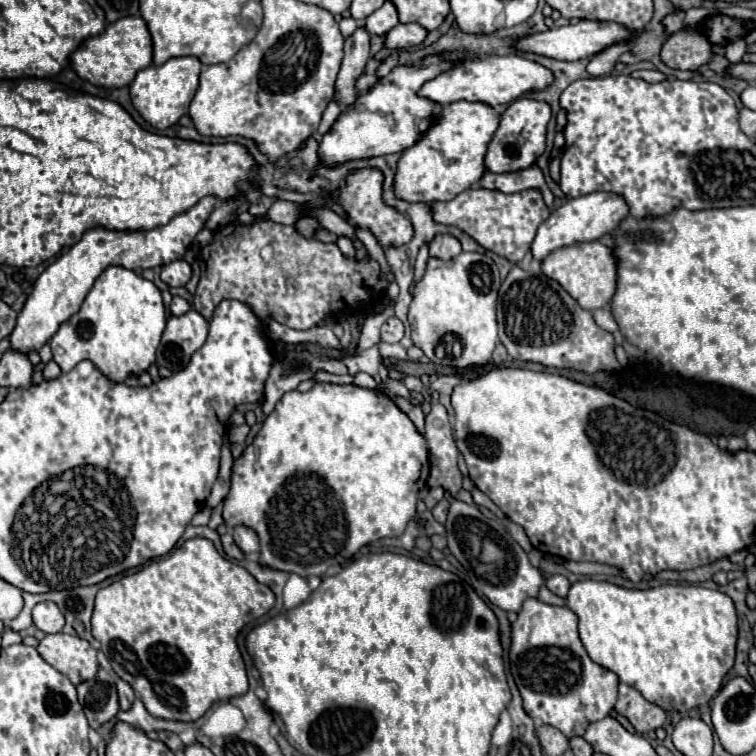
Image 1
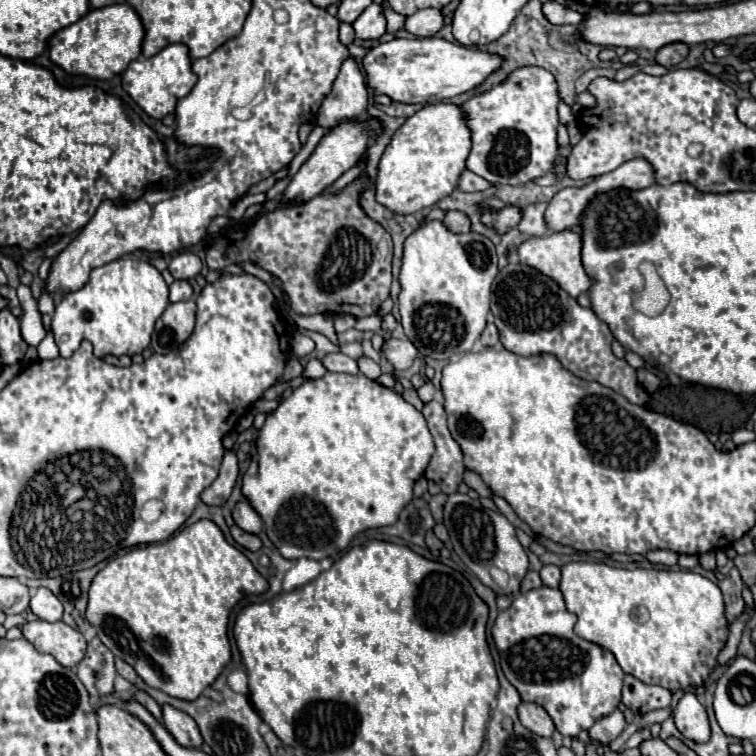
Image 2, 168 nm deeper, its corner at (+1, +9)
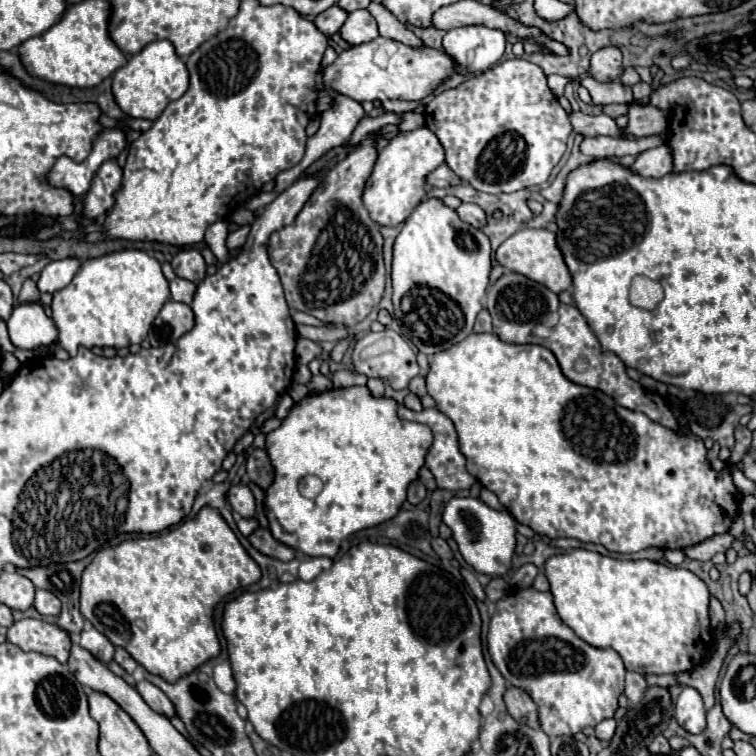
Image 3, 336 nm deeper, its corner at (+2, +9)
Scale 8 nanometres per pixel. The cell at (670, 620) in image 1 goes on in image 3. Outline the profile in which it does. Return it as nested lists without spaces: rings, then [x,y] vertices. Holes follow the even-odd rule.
[[[571,550],[567,554],[559,554],[547,560],[545,564],[545,574],[549,578],[551,584],[551,594],[555,598],[555,606],[557,606],[557,614],[561,616],[561,620],[587,644],[597,646],[597,648],[613,648],[625,662],[625,668],[631,672],[637,672],[641,676],[647,674],[681,674],[681,672],[689,672],[693,670],[697,664],[701,664],[705,660],[705,652],[711,652],[707,640],[703,634],[713,634],[711,632],[711,618],[709,618],[709,600],[711,600],[711,592],[707,588],[707,584],[693,572],[679,568],[679,566],[665,566],[665,564],[657,564],[651,560],[615,560],[609,556],[601,556],[597,552],[589,552],[589,550]]]

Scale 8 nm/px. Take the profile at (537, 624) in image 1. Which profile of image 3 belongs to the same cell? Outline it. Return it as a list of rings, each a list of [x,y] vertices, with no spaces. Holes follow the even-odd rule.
[[[523,588],[499,600],[495,604],[495,612],[489,624],[487,650],[497,670],[503,674],[503,678],[509,684],[525,690],[533,698],[533,702],[539,708],[541,728],[549,736],[551,734],[573,736],[581,732],[585,726],[597,726],[601,720],[613,718],[617,710],[617,698],[623,694],[623,680],[625,680],[623,660],[615,650],[595,648],[585,640],[577,638],[573,630],[567,624],[563,624],[563,620],[557,616],[551,592]]]

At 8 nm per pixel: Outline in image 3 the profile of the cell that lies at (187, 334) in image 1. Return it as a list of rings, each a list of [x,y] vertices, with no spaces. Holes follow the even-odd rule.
[[[167,300],[151,328],[149,342],[151,346],[175,344],[191,328],[193,328],[193,310],[187,304]]]

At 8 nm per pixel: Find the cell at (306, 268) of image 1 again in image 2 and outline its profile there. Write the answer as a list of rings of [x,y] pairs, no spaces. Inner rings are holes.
[[[360,174],[338,194],[326,190],[306,204],[276,208],[260,216],[248,230],[234,230],[220,236],[208,250],[208,268],[222,270],[228,264],[254,260],[282,280],[296,314],[346,312],[356,320],[376,314],[388,298],[392,284],[392,238],[360,206],[360,194],[368,186],[370,178]]]

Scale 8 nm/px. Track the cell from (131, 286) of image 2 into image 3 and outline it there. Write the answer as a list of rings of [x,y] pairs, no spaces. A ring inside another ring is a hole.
[[[123,250],[115,254],[107,254],[101,258],[93,258],[83,262],[81,272],[75,274],[69,286],[53,294],[53,322],[59,332],[57,344],[69,352],[69,356],[77,354],[77,346],[93,348],[93,346],[111,346],[111,348],[127,348],[131,344],[141,344],[159,314],[161,306],[169,300],[169,282],[161,272],[161,264],[145,254],[143,250]]]

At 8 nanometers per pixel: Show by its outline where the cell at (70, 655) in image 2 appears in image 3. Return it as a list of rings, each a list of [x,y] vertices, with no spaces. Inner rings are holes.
[[[23,618],[7,630],[7,640],[25,652],[39,652],[67,664],[71,654],[71,636],[57,624]]]

